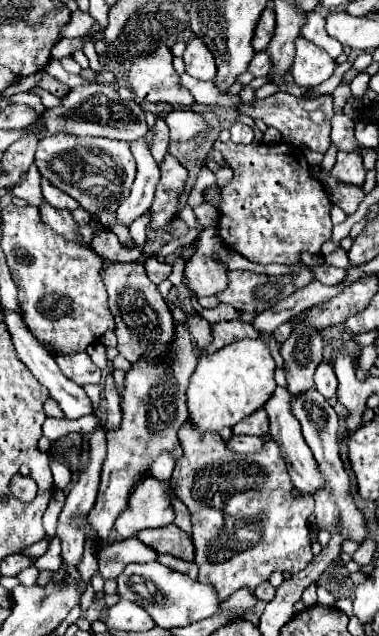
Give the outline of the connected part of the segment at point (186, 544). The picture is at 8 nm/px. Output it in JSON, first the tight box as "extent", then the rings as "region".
{"extent":[136,524,194,560],"region":[[[170,524],[166,528],[154,528],[154,530],[142,530],[136,534],[140,542],[156,550],[158,554],[170,554],[182,560],[192,560],[194,558],[194,546],[192,538],[178,530],[178,526]]]}

